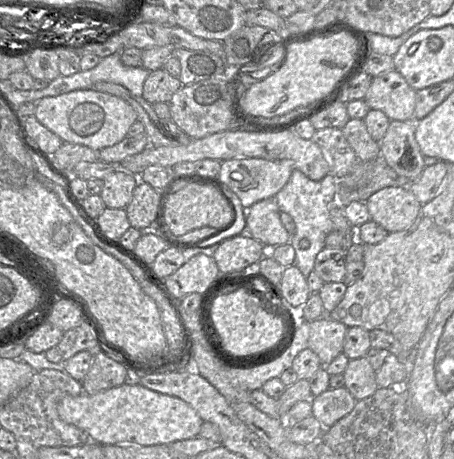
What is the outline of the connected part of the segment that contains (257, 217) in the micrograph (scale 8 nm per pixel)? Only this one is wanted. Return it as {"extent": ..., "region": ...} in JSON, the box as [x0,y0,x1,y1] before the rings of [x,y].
{"extent":[246,198,290,249],"region":[[[275,198],[256,202],[246,210],[246,232],[267,249],[290,242]]]}

